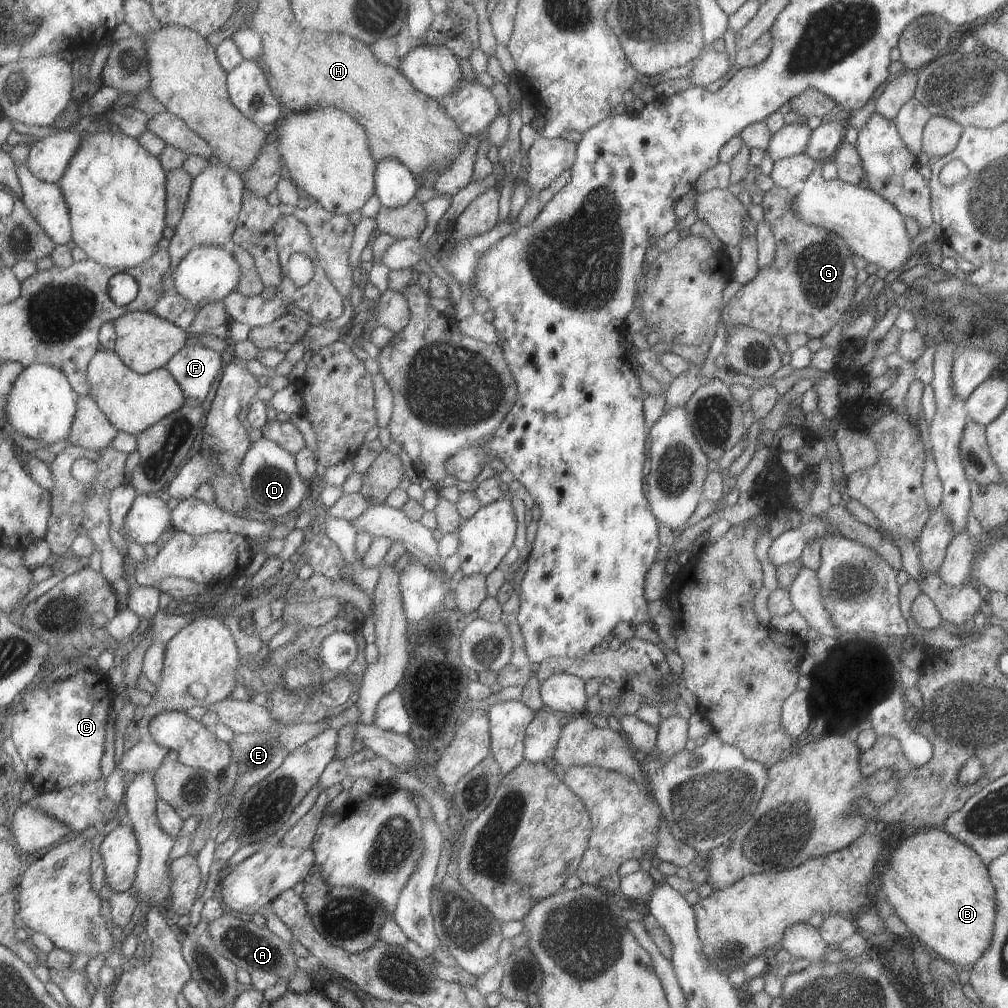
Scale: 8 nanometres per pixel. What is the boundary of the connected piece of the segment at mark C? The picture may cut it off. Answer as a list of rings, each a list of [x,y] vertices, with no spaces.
[[[89,668],[66,678],[58,678],[45,686],[39,686],[37,680],[14,706],[11,737],[27,764],[30,782],[37,793],[57,792],[79,783],[93,783],[103,776],[101,760],[107,748],[107,722],[113,711],[113,699],[117,696],[115,688],[109,682],[111,678],[107,674]]]

